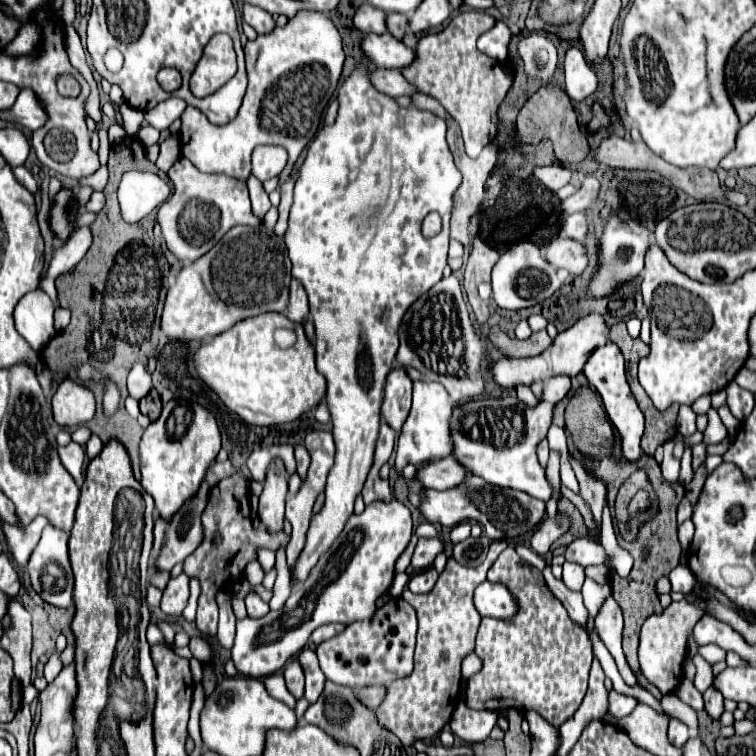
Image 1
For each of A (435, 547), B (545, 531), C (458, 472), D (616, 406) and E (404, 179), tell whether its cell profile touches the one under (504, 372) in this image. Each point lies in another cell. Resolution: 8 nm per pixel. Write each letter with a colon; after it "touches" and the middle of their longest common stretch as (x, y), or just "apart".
A: apart
B: apart
C: apart
D: touches (591, 354)
E: apart

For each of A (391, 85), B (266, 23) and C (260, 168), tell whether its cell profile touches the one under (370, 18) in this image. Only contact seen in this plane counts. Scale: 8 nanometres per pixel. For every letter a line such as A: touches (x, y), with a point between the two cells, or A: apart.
A: apart
B: apart
C: apart

